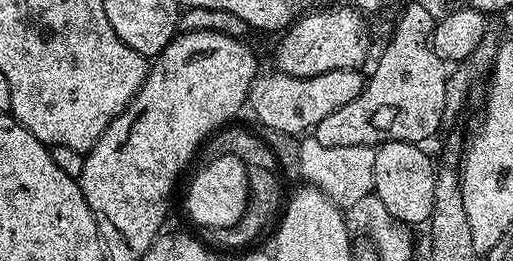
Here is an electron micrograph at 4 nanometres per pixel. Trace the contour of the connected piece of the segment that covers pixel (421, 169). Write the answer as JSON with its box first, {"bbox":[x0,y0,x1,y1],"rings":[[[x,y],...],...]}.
{"bbox":[373,141,437,225],"rings":[[[394,141],[375,148],[373,192],[381,199],[391,217],[407,225],[427,224],[434,209],[434,181],[437,164],[418,143]]]}

